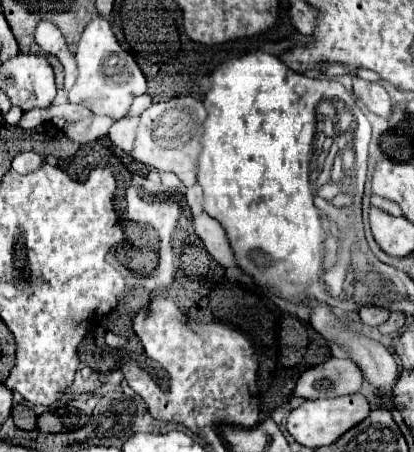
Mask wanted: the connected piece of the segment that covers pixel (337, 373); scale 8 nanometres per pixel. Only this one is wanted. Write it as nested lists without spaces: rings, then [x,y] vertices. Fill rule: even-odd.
[[[327,359],[301,373],[293,397],[321,399],[351,395],[359,391],[361,381],[361,369],[351,359]]]

